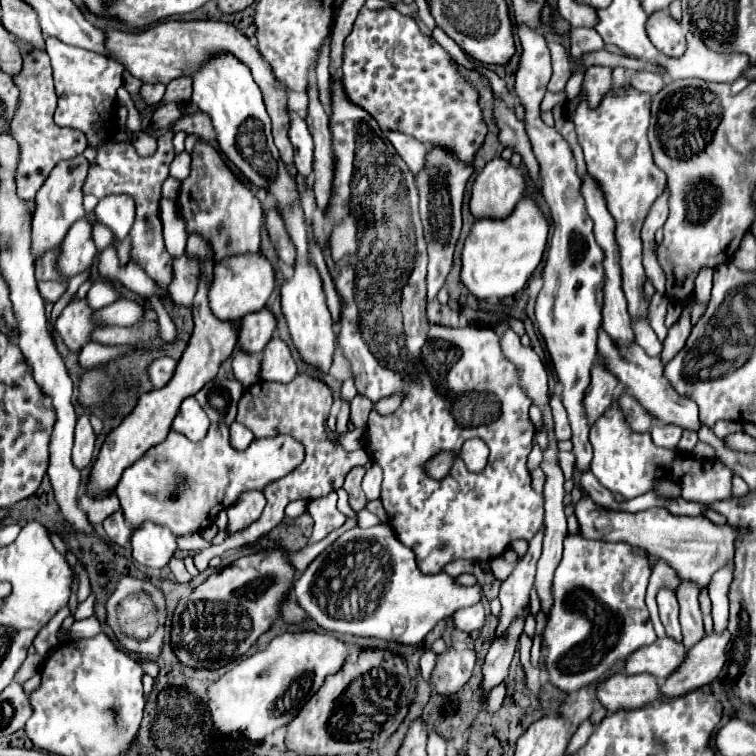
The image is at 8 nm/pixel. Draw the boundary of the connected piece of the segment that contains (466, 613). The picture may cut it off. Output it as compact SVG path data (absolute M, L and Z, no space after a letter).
M476 604L472 608L462 608L460 612L454 614L454 624L460 630L474 632L480 630L486 624L486 610L482 604Z

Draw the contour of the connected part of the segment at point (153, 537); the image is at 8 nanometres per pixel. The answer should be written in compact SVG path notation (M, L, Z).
M142 524L134 530L130 546L134 560L148 568L166 568L178 550L176 536L158 524Z

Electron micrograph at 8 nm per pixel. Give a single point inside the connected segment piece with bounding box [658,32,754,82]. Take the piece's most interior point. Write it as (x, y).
(699, 61)

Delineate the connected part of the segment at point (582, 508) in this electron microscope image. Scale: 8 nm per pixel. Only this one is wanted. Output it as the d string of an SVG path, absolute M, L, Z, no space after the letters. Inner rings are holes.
M582 498L576 504L576 518L584 538L626 542L630 546L642 548L648 554L662 558L676 574L684 580L696 582L700 588L708 586L712 574L724 566L734 568L734 542L740 536L740 528L732 524L714 524L704 516L674 516L666 508L648 508L642 512L622 512L606 510L592 502L592 498Z

